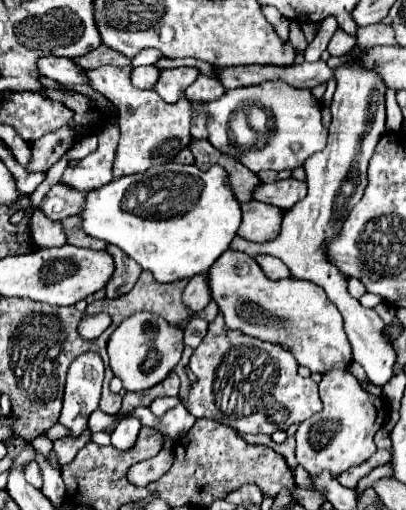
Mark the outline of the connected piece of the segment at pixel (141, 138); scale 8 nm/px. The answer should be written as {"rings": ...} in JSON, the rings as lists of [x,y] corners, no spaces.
{"rings":[[[100,66],[94,70],[86,70],[90,78],[90,86],[110,98],[114,106],[118,108],[120,118],[120,144],[116,150],[114,160],[114,178],[126,176],[126,174],[138,174],[146,172],[152,166],[166,164],[172,160],[180,150],[188,148],[190,144],[190,126],[192,126],[192,100],[184,96],[176,104],[162,102],[158,98],[156,90],[138,90],[130,84],[128,68],[118,66]]]}

